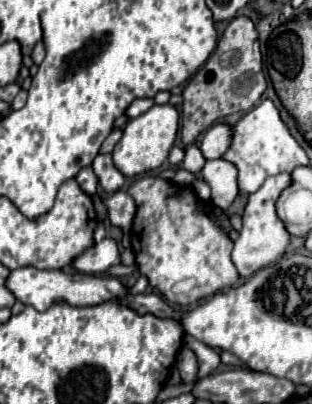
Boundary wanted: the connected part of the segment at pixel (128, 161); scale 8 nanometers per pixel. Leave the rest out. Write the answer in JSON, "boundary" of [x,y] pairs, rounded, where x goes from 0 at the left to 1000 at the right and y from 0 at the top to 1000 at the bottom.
{"boundary":[[[490,260],[458,285],[426,290],[401,309],[394,334],[356,379],[369,413],[401,438],[433,438],[433,433],[452,433],[452,428],[516,413],[542,384],[542,369],[554,364],[561,339],[567,339],[567,309],[574,309],[574,280],[554,260]]]}

